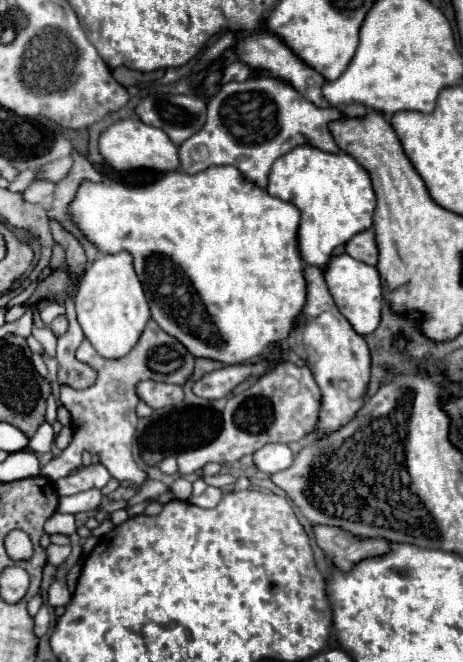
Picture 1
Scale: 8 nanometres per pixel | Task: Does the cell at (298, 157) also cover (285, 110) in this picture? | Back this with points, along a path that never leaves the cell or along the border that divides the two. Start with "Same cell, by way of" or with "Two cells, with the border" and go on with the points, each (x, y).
Two cells, with the border (266, 189), (273, 164), (281, 156), (293, 150), (293, 148), (309, 145), (319, 148), (323, 152), (339, 153), (340, 151)

